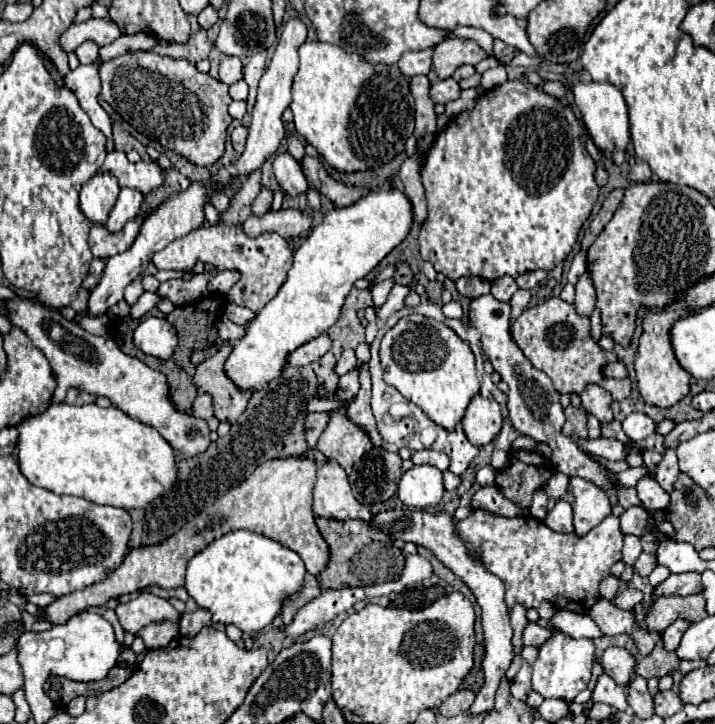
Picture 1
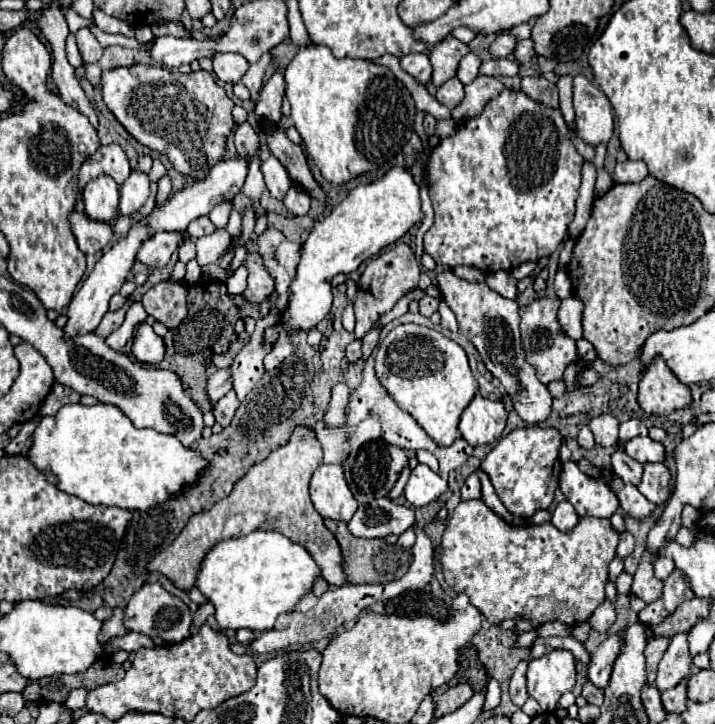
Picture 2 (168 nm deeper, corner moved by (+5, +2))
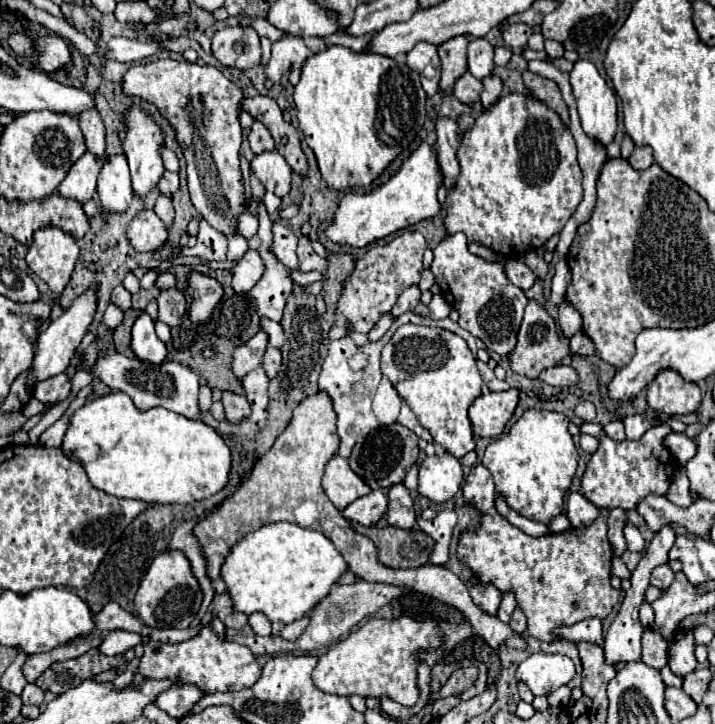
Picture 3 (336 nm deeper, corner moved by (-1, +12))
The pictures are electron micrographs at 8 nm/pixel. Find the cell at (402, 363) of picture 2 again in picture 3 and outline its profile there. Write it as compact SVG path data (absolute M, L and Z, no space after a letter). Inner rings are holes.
M400 326L382 350L382 372L436 444L458 458L474 450L468 408L482 394L484 380L464 338L442 328Z

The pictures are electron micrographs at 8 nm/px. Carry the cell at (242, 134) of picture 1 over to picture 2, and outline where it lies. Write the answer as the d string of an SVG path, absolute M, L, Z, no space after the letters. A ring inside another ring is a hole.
M242 122L234 130L234 144L240 156L250 156L258 152L258 136L250 122Z

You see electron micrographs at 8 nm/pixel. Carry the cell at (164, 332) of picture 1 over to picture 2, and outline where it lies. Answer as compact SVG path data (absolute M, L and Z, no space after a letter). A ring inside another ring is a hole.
M142 322L134 334L132 352L134 352L136 360L140 360L144 364L158 364L166 354L164 338L158 336L148 322Z

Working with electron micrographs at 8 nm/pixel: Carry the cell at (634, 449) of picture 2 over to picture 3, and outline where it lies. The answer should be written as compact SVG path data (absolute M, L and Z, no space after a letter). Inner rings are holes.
M672 432L670 436L666 436L664 444L668 446L668 450L674 454L674 458L680 464L686 464L692 456L696 456L696 444L686 434L674 434Z

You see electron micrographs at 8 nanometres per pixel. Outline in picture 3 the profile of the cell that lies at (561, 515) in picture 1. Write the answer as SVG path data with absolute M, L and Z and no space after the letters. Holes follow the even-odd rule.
M572 492L568 498L566 516L574 528L586 528L592 524L592 520L596 520L596 516L600 516L600 508L586 500L580 492Z

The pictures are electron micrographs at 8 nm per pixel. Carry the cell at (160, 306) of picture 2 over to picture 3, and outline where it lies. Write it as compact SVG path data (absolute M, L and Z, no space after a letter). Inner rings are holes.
M170 288L158 294L158 310L160 310L158 320L160 322L168 326L178 326L182 316L186 314L186 308L188 308L188 302L180 290Z

